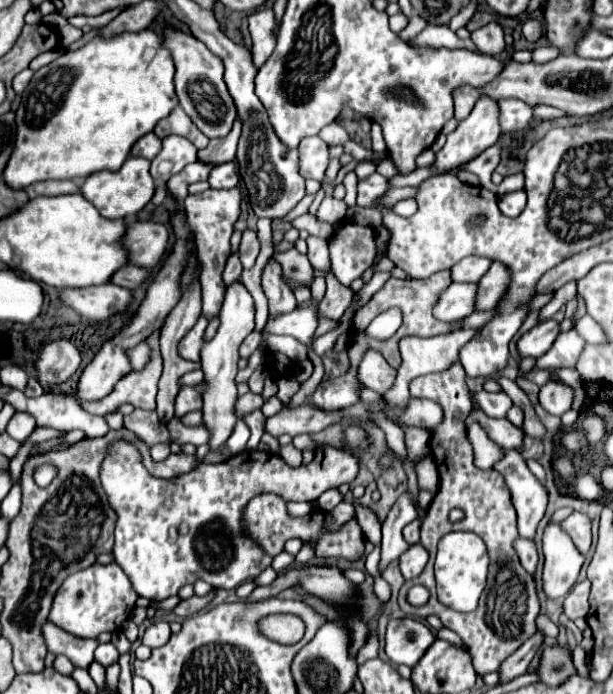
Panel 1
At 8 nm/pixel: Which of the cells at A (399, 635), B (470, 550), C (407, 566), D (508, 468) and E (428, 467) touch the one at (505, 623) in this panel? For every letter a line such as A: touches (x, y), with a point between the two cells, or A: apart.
A: touches (414, 617)
B: touches (487, 571)
C: touches (425, 565)
D: touches (511, 498)
E: touches (438, 475)

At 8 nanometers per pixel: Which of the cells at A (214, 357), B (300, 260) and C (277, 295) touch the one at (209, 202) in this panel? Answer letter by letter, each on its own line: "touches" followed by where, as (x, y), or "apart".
A: touches (223, 301)
B: apart
C: apart

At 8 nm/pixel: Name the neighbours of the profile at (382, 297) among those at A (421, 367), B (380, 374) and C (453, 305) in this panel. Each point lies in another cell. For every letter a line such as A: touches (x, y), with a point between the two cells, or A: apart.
A: touches (423, 336)
B: touches (379, 352)
C: touches (437, 303)

